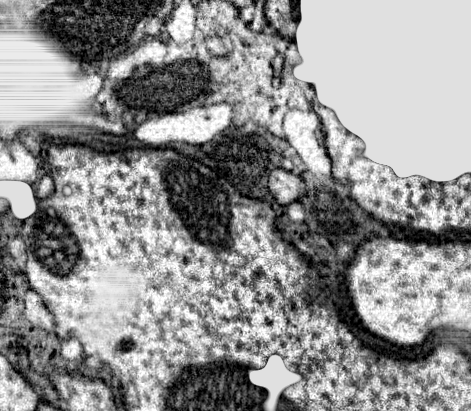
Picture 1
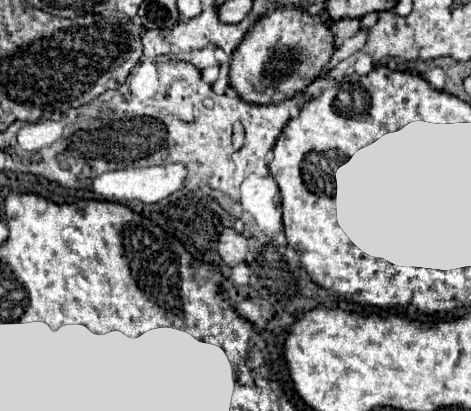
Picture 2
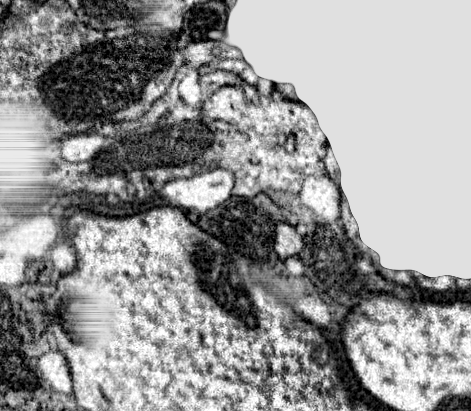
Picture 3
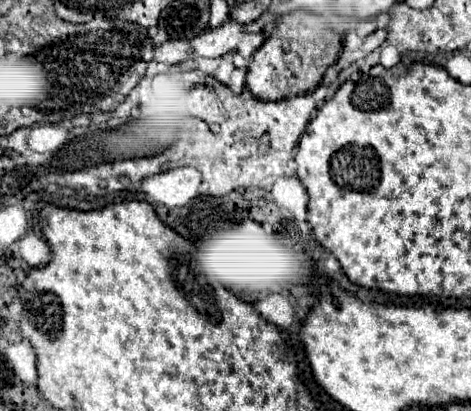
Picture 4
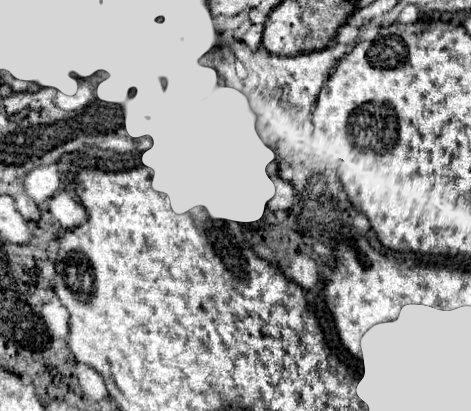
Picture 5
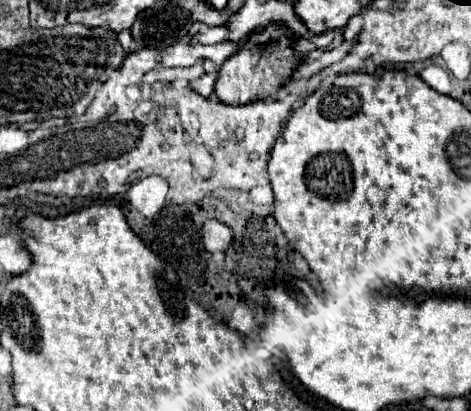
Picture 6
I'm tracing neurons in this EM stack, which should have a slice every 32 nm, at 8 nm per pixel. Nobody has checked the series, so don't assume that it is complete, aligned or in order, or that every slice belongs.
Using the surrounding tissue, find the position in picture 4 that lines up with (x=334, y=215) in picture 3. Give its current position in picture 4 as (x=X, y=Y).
(x=302, y=216)

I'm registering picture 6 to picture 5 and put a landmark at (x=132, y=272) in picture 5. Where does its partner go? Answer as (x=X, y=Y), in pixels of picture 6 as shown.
(x=72, y=315)

